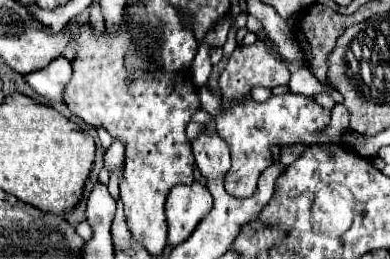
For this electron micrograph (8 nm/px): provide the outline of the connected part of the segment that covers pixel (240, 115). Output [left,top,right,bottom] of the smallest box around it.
[218,92,353,198]

